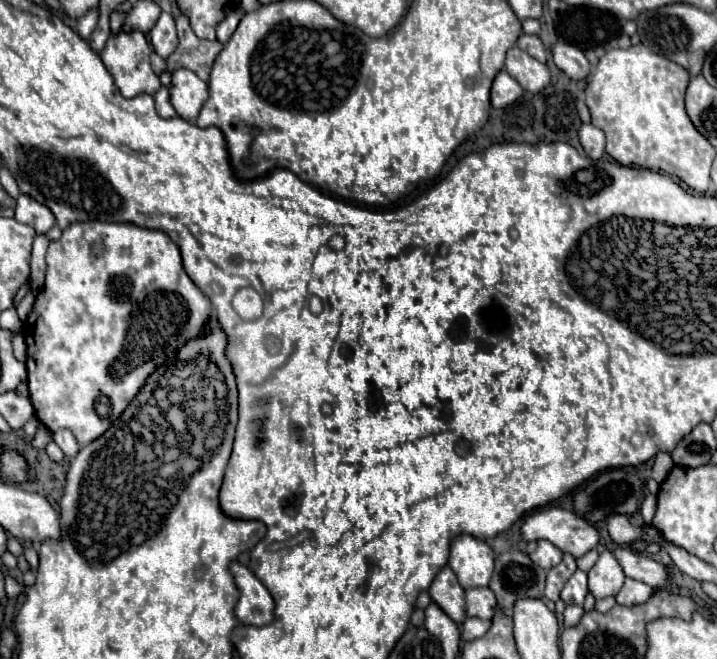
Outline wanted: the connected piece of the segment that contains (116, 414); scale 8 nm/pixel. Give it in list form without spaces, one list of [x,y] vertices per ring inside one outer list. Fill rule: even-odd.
[[[90,220],[90,222],[72,222],[66,230],[62,230],[62,236],[52,242],[48,246],[48,254],[46,254],[46,282],[42,292],[36,296],[36,302],[32,306],[32,314],[28,314],[26,322],[24,322],[24,338],[28,344],[28,390],[30,390],[30,400],[32,406],[36,410],[38,420],[50,430],[56,432],[60,428],[68,428],[74,432],[76,440],[80,442],[80,446],[86,446],[90,442],[94,442],[96,438],[100,438],[120,416],[122,412],[128,408],[128,404],[132,402],[132,398],[140,392],[140,388],[146,384],[148,376],[162,366],[164,362],[168,362],[170,358],[176,356],[178,348],[184,346],[188,340],[204,336],[206,334],[206,324],[212,318],[214,310],[210,300],[196,288],[196,284],[188,278],[188,274],[182,268],[182,258],[180,258],[180,250],[178,246],[160,230],[150,230],[150,228],[140,228],[136,224],[128,224],[128,222],[100,222],[100,220]],[[144,300],[144,318],[132,318],[132,308],[134,304]]]

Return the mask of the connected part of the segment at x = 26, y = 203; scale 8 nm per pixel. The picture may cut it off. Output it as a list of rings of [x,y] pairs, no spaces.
[[[22,194],[16,200],[16,220],[36,228],[36,234],[44,234],[54,226],[54,214],[34,198]]]

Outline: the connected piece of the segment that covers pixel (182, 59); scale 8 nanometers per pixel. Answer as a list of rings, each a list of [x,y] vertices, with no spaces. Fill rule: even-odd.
[[[180,14],[176,18],[176,28],[178,28],[178,36],[180,36],[180,44],[178,48],[168,56],[168,68],[176,70],[176,68],[188,68],[192,72],[196,72],[198,76],[204,76],[204,82],[208,82],[212,64],[216,60],[216,56],[220,54],[220,50],[224,48],[218,40],[200,40],[188,22],[186,14]]]

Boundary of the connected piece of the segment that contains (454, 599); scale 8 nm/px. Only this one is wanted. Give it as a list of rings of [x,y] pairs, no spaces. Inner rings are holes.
[[[444,566],[432,586],[428,588],[432,602],[438,604],[456,624],[462,624],[466,620],[466,606],[464,606],[464,588],[458,584],[456,574],[450,566]]]

